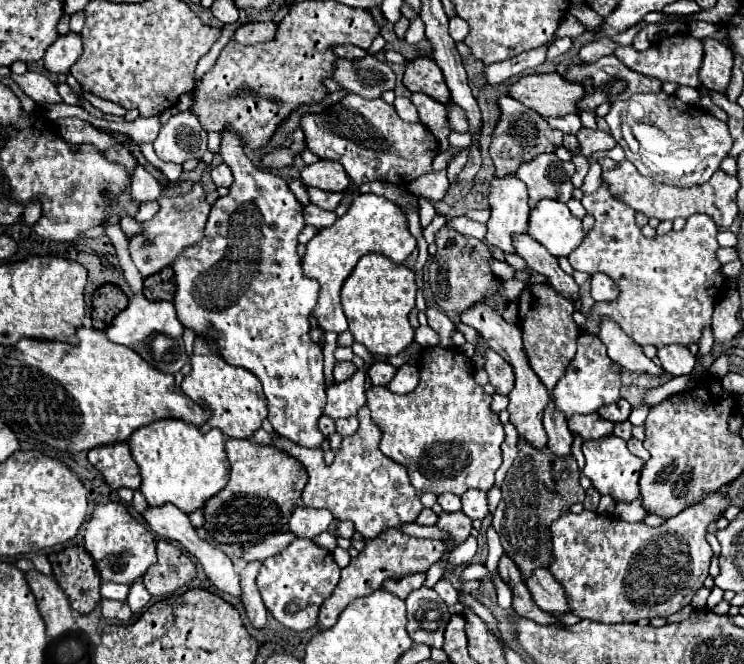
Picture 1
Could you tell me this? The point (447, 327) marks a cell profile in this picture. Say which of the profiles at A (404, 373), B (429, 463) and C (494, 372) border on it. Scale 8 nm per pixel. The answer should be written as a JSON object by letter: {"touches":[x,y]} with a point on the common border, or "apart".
{"A":"apart","B":{"touches":[444,347]},"C":"apart"}

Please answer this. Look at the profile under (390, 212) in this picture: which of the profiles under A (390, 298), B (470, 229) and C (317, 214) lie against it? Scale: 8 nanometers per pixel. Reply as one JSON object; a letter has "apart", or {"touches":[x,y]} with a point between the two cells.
{"A":{"touches":[351,272]},"B":"apart","C":{"touches":[329,226]}}

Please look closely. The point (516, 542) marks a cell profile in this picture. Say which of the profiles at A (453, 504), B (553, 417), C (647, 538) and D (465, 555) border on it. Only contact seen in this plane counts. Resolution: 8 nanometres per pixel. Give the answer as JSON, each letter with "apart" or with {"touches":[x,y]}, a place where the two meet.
{"A":"apart","B":{"touches":[557,455]},"C":{"touches":[550,537]},"D":"apart"}

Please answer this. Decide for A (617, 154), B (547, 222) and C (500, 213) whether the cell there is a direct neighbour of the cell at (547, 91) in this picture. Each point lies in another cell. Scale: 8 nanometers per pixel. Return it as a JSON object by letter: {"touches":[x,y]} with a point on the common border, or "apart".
{"A":"apart","B":"apart","C":"apart"}

